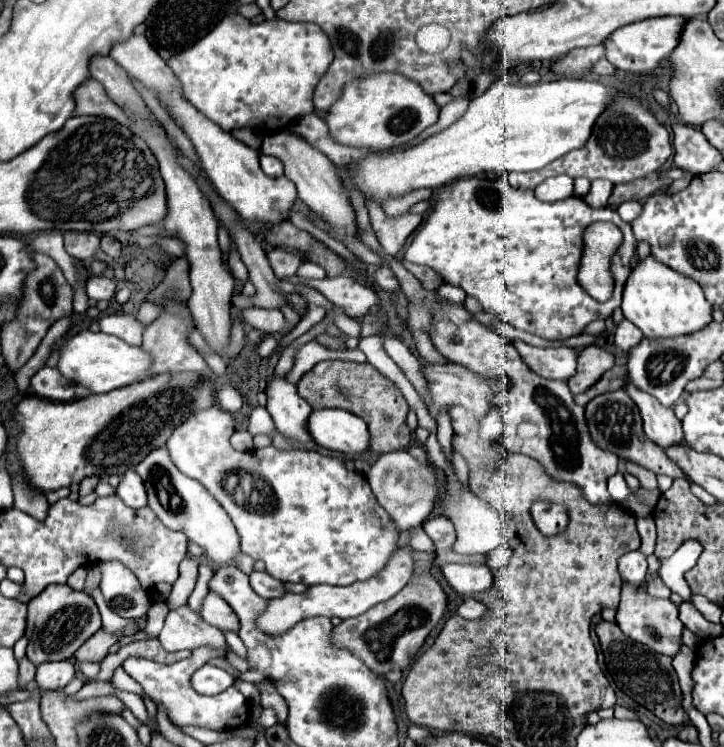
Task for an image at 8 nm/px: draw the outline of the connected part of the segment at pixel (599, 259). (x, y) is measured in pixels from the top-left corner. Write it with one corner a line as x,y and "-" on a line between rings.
594,222
582,236
578,282
598,302
606,302
612,295
614,279
610,276
610,256
620,244
620,228
610,222

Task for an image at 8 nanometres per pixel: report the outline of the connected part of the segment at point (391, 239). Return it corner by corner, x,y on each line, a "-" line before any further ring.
374,200
366,202
368,214
370,214
370,224
372,230
380,242
380,246
384,248
386,254
396,256
400,252
400,248
406,244
406,238
418,228
418,224
422,222
420,214
402,214
402,216
386,216
382,206

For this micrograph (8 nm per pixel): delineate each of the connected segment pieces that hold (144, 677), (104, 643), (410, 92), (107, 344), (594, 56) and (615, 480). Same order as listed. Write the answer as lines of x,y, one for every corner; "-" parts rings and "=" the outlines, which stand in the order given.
202,646
202,648
194,648
186,660
180,660
172,666
158,664
158,662
146,660
146,658
128,658
124,662
124,670
142,686
144,694
152,702
162,704
170,722
176,726
208,726
212,730
226,730
226,728
230,730
230,728
248,724
248,700
242,696
242,692
238,688
232,686
216,696
204,696
204,694
194,692
194,688
190,684
190,676
212,658
224,658
224,656
216,648
=
100,630
90,640
86,640
86,644
82,644
76,650
74,656
76,656
78,662
84,662
84,660
88,660
88,662
100,662
100,660
104,660
104,656
108,654
108,648
112,644
116,644
118,638
120,636
116,636
116,634
110,634
106,630
=
376,74
346,84
342,96
326,112
324,120
336,142
382,152
416,138
432,126
438,116
440,108
434,98
428,96
416,82
400,74
=
82,330
74,334
70,340
64,342
60,348
58,370
66,376
72,384
88,388
92,394
106,394
110,390
122,388
126,384
134,384
150,376
150,356
140,346
130,346
124,340
104,334
104,332
90,332
=
602,44
576,48
574,52
568,52
562,60
552,62
552,70
564,76
580,76
584,72
590,72
592,64
600,60
600,56
604,56
=
614,474
610,480
608,480
608,492
610,492
610,496
620,504
628,494
630,494
630,488
628,488
628,484
626,484
626,480
624,480
624,474

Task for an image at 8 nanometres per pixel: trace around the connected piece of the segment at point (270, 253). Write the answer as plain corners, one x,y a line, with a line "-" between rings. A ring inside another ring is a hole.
268,248
266,256
270,260
270,266
274,270
274,274
284,280
284,278
292,278
300,266
300,262
304,262
304,258
298,252
292,250
284,250
284,248

